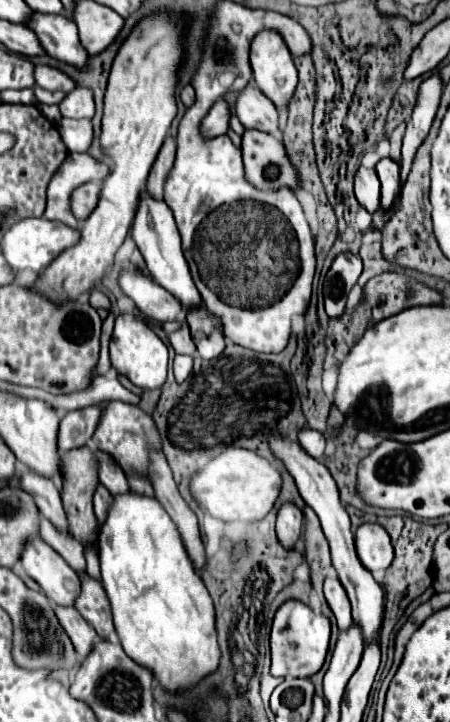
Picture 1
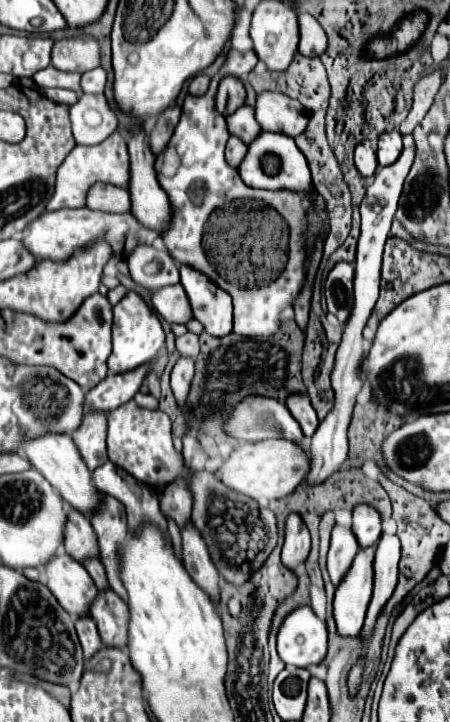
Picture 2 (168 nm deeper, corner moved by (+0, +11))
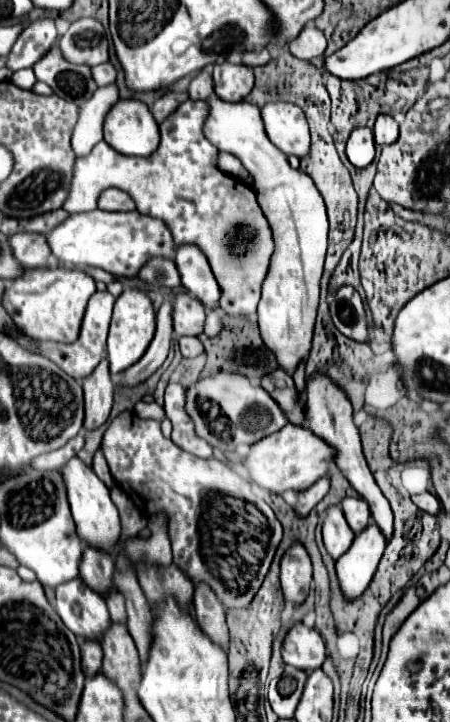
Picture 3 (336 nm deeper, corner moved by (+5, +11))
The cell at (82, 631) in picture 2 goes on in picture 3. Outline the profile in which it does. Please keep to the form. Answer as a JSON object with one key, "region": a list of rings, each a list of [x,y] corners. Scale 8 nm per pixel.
{"region":[[[83,641],[81,645],[81,663],[83,663],[83,673],[85,677],[95,677],[97,671],[101,671],[101,661],[103,661],[103,651],[97,641]]]}

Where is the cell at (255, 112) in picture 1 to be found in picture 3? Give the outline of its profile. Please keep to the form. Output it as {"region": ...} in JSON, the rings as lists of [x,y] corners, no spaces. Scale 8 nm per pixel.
{"region":[[[267,103],[261,109],[265,121],[265,131],[271,143],[285,155],[295,155],[297,159],[309,157],[311,137],[305,121],[305,113],[291,103]]]}

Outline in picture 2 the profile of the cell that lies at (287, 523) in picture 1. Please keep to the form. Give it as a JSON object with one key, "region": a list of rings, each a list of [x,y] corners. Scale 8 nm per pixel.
{"region":[[[290,513],[284,525],[284,547],[282,547],[282,563],[292,571],[304,563],[310,551],[310,533],[298,513]]]}

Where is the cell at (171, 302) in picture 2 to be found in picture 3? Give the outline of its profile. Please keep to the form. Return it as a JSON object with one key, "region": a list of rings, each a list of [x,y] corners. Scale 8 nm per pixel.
{"region":[[[173,295],[173,327],[175,327],[175,335],[183,337],[183,335],[201,335],[203,333],[203,325],[205,325],[205,307],[201,305],[201,301],[197,301],[191,295]]]}

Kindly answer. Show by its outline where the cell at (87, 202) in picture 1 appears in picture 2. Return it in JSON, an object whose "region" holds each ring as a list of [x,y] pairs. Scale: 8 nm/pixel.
{"region":[[[94,183],[86,195],[86,207],[106,213],[126,213],[130,211],[130,195],[122,187]]]}

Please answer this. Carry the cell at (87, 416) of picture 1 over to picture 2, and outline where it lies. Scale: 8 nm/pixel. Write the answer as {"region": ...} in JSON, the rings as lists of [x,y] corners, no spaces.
{"region":[[[142,365],[134,371],[126,371],[120,375],[110,373],[104,381],[100,381],[94,389],[90,389],[86,393],[84,413],[88,413],[88,411],[108,413],[108,411],[120,407],[122,403],[130,401],[138,393],[148,367],[150,365]]]}

